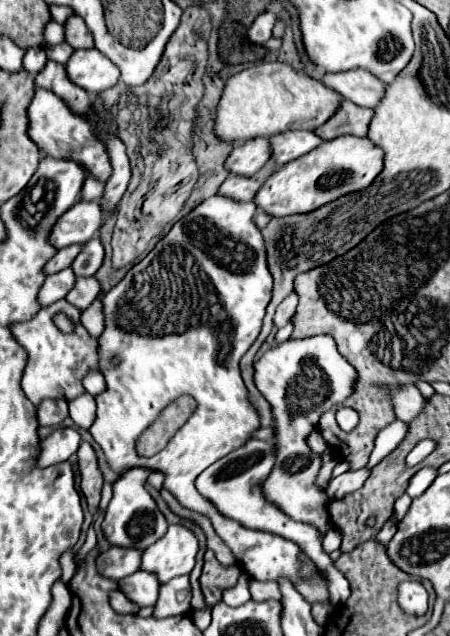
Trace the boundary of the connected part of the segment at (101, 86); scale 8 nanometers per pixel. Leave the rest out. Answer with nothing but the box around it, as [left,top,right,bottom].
[67,49,121,95]

